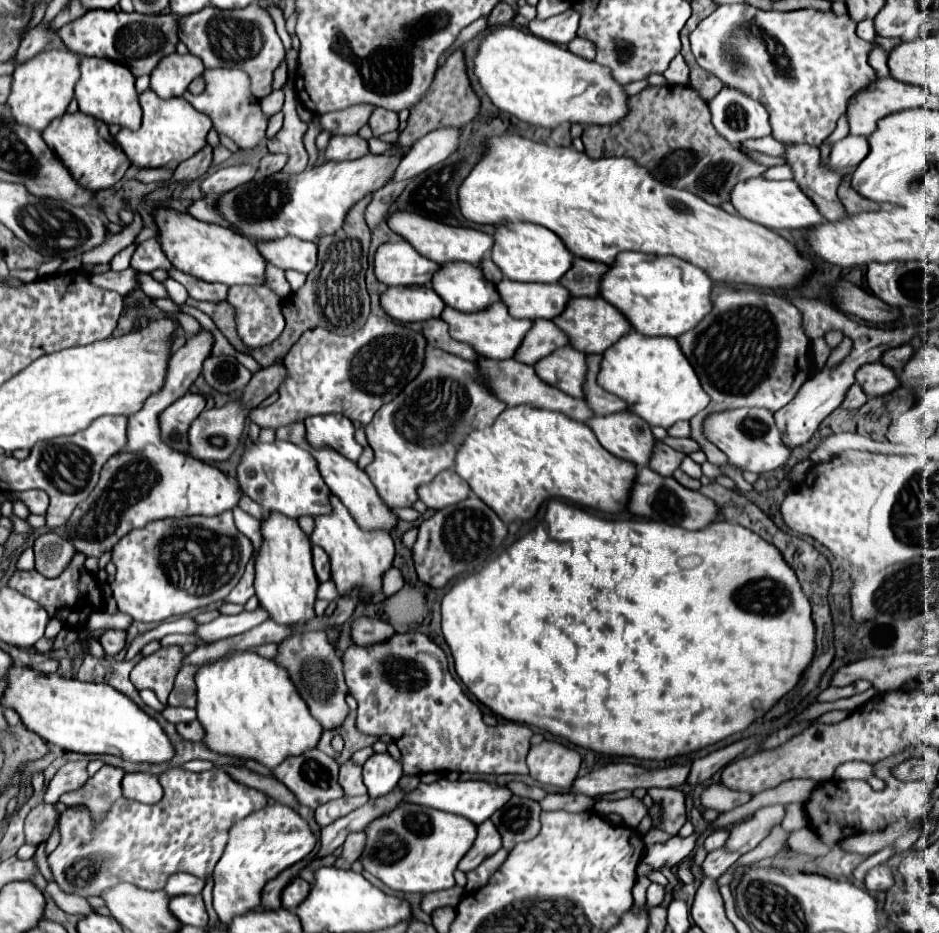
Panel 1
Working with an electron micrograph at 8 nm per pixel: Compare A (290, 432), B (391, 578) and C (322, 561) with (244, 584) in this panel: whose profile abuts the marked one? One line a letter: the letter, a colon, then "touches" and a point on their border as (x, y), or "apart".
A: apart
B: apart
C: apart

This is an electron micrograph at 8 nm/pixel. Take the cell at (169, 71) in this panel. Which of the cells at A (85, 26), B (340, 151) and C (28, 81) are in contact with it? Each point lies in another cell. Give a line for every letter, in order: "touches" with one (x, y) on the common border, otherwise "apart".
A: touches (161, 59)
B: apart
C: apart

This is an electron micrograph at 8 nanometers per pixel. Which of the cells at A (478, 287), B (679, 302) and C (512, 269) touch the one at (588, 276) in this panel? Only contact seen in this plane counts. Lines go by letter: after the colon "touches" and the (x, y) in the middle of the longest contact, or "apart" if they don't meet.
A: apart
B: touches (599, 281)
C: touches (566, 270)

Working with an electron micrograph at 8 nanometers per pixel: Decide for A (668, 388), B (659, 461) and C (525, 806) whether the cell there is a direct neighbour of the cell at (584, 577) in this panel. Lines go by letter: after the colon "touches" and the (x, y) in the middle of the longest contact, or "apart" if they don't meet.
A: apart
B: apart
C: apart

